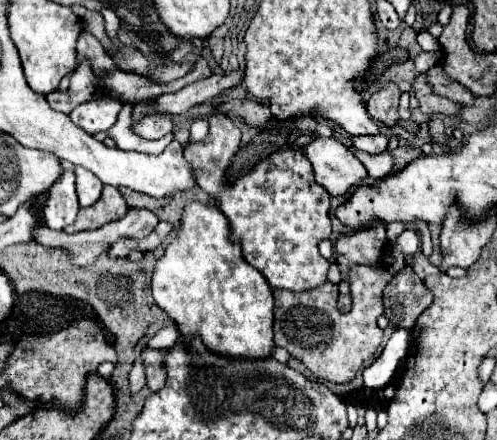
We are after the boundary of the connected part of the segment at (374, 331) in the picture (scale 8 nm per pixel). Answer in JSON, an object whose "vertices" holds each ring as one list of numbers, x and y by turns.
{"vertices":[[352,266,348,280,352,294,352,310,348,314,338,312,338,286,332,282,304,292,274,290,274,344,286,348,290,356,298,358,316,378,338,384,350,382,382,342,384,332,378,328,376,318,384,312,382,290,392,280,392,274,384,268]]}

